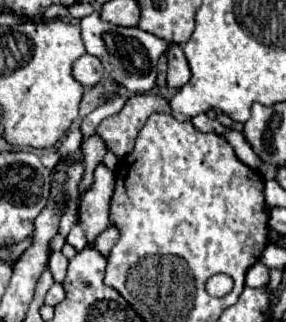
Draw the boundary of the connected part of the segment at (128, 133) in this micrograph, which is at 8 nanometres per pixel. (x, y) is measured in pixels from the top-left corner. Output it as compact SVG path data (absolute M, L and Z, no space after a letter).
M154 93L136 94L126 101L120 113L106 117L98 129L96 135L106 143L106 147L120 159L128 155L134 147L134 139L144 127L146 119L152 113L168 113L174 115L170 105L162 97Z

